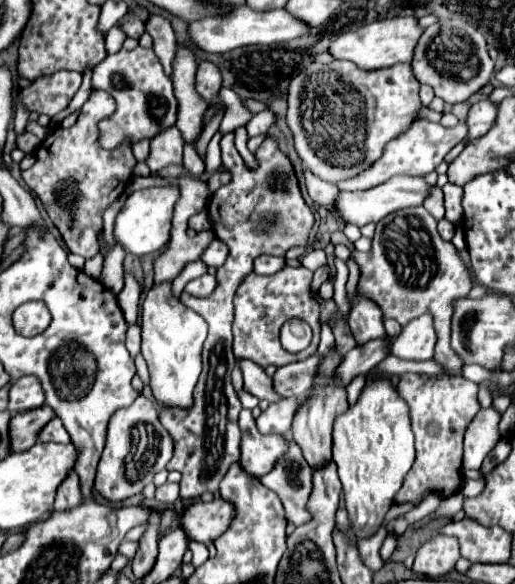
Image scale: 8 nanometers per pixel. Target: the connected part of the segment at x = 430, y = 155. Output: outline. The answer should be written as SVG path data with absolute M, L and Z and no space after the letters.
M415 121L405 133L397 135L395 139L391 139L383 151L383 155L365 171L357 173L351 179L339 181L337 187L341 191L359 191L359 189L373 189L381 183L385 183L387 179L391 179L393 175L413 175L413 177L423 177L431 171L437 169L437 165L443 161L443 157L465 137L465 125L459 123L453 129L445 129L439 123L431 123L431 121Z

